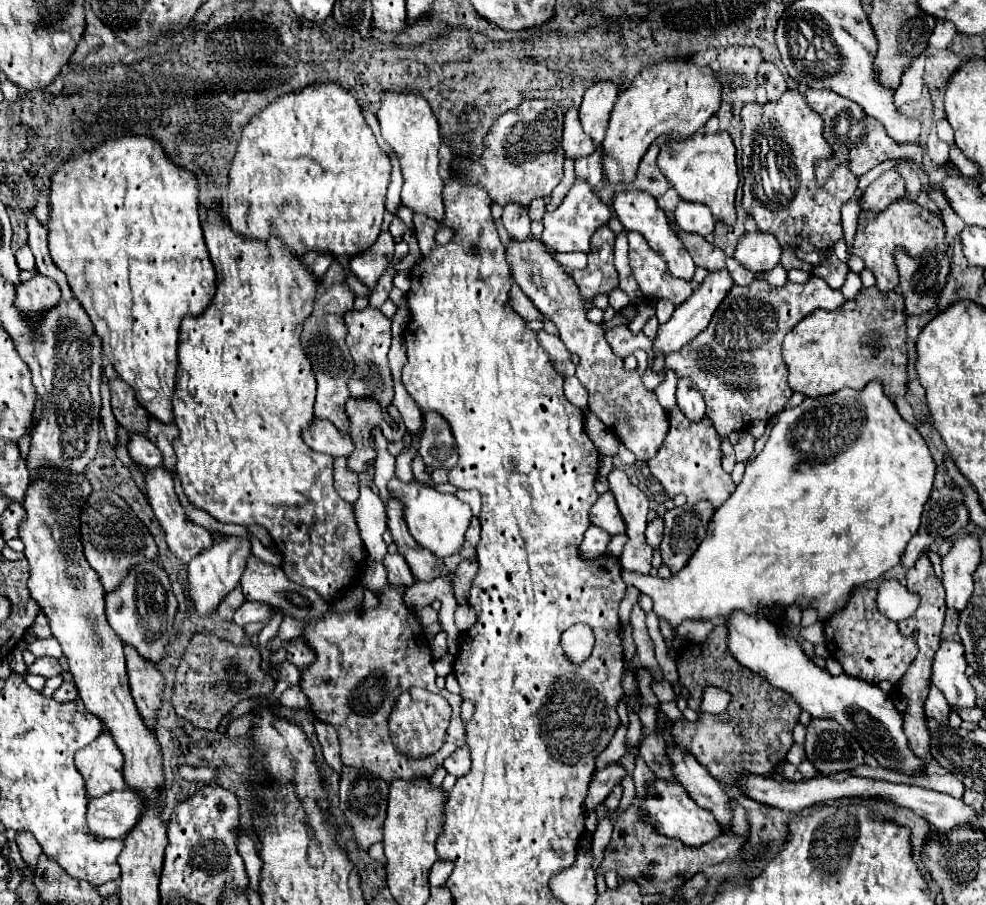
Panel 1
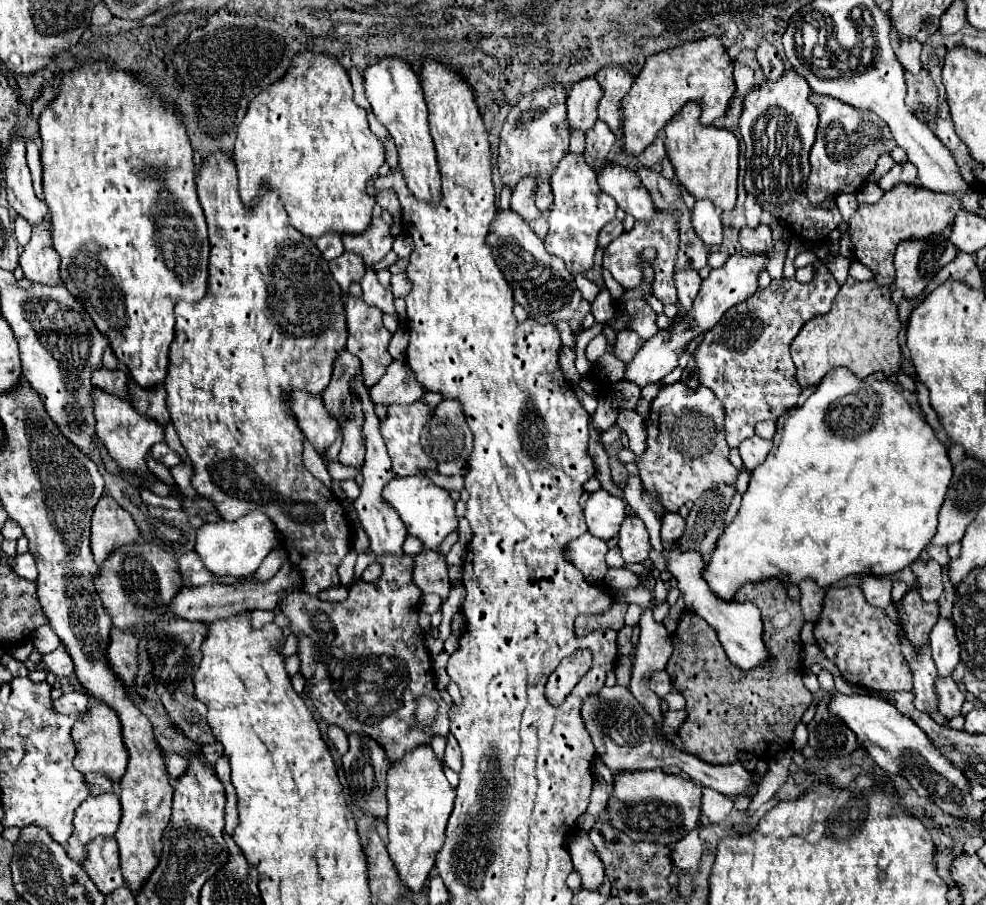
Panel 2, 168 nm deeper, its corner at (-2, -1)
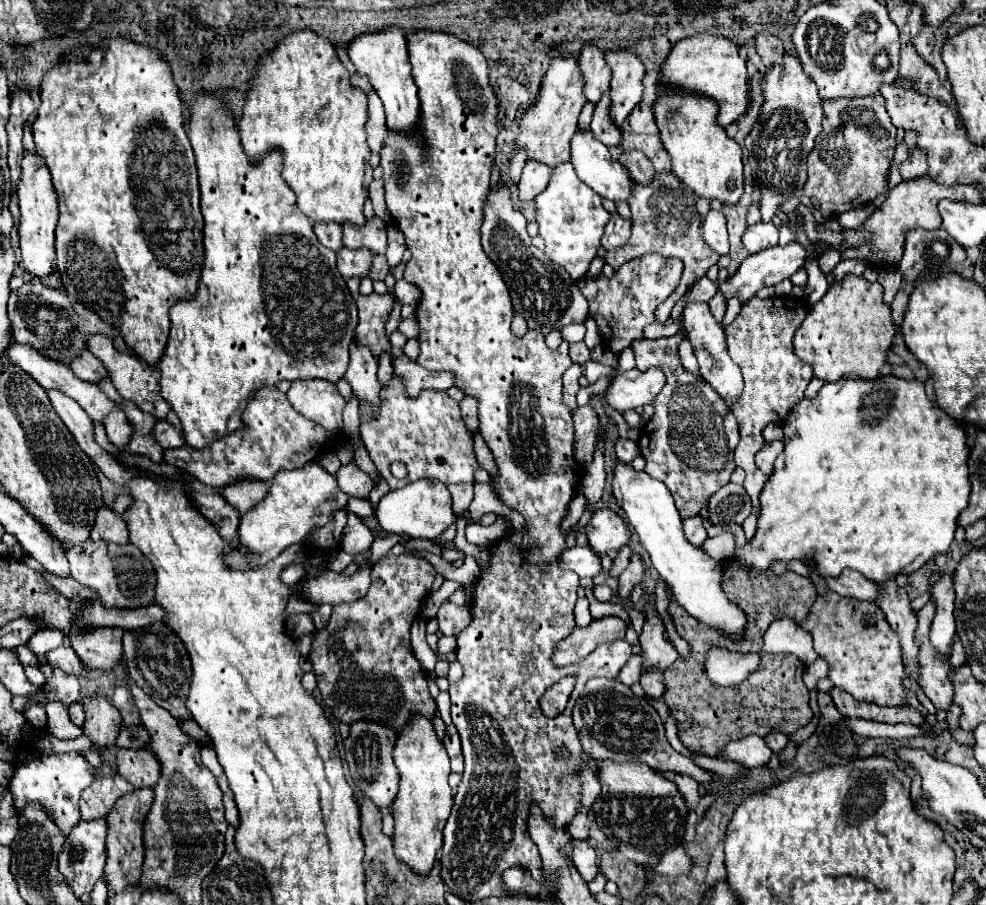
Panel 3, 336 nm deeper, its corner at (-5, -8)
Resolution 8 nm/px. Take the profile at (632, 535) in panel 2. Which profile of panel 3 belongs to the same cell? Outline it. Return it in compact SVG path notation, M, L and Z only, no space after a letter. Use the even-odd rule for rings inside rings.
M632 554L632 560L630 560L630 566L620 574L618 578L618 598L620 600L628 600L630 594L632 594L632 588L636 584L642 582L642 576L644 576L644 566L642 566L642 560L638 554Z

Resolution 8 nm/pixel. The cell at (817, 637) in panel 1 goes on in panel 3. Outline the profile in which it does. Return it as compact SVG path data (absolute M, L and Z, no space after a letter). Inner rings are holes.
M778 618L764 632L764 652L768 654L794 654L804 664L812 664L818 654L812 648L812 636L804 632L794 620Z

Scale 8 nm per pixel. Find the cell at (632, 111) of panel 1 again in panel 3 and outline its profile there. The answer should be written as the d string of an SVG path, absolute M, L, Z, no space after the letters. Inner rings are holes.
M696 34L684 38L680 44L672 48L672 54L668 56L664 70L660 74L660 82L714 98L720 104L720 114L718 114L720 126L736 122L748 112L750 106L750 86L748 86L750 78L746 70L746 60L740 58L738 46L722 36Z

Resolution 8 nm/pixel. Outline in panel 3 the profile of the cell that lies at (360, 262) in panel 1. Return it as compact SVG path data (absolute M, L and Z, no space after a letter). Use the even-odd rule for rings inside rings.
M378 216L366 220L362 226L352 226L350 222L344 222L342 234L346 248L368 248L372 254L386 252L386 226L384 220L380 220Z

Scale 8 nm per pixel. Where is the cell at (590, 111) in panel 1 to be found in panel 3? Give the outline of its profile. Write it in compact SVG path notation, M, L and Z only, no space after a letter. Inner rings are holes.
M608 50L604 56L612 68L610 116L616 124L622 124L642 98L642 78L646 70L640 58L636 58L636 54L630 50Z

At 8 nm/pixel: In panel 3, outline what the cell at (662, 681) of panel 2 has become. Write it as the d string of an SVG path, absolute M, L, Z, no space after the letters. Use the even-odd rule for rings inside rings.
M652 668L652 670L642 672L640 684L642 684L646 694L650 694L654 698L662 698L662 694L664 694L664 674L662 674L662 670Z

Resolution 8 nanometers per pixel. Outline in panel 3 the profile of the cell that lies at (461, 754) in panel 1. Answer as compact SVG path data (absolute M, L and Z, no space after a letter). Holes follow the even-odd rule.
M446 726L446 736L444 736L444 748L450 756L452 762L452 772L462 772L464 768L464 758L462 758L462 748L460 748L460 734L456 726Z

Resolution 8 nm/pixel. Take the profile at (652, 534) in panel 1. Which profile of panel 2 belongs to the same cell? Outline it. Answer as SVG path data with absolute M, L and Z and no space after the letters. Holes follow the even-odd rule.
M665 513L663 515L663 525L661 525L661 541L663 545L671 543L673 539L677 539L683 531L683 517L677 513Z

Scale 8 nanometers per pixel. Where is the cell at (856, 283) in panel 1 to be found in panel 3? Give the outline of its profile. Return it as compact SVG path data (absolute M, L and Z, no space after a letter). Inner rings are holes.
M854 258L854 260L840 260L838 266L836 266L834 272L832 272L832 278L834 278L834 280L842 280L846 274L862 276L866 268L868 268L868 264L862 262L862 260L858 260L858 258Z

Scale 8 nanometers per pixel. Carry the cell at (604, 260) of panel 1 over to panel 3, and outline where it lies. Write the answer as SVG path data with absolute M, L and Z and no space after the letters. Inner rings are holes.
M612 214L610 222L604 228L602 246L604 248L620 248L630 238L630 220L624 220L620 214Z

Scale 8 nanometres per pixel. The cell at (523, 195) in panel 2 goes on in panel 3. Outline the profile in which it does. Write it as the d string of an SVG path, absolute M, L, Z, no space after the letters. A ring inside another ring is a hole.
M528 160L522 170L522 178L518 182L520 200L534 200L536 194L540 194L548 186L550 172L552 172L552 168L548 168L546 164Z

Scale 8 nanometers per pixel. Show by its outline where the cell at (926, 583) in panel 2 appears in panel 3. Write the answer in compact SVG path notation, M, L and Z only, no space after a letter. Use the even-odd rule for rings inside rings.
M928 602L918 614L918 626L916 626L916 642L918 642L918 686L924 690L924 694L932 700L932 704L938 710L948 710L952 704L952 682L948 682L948 658L940 656L930 640L930 624L934 618L934 604Z

